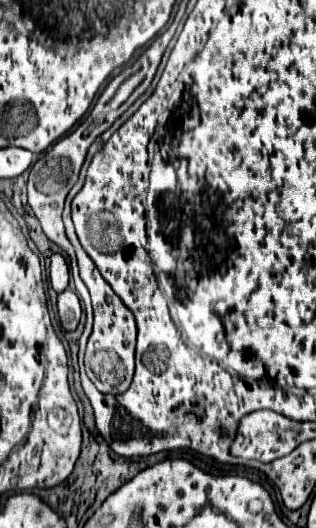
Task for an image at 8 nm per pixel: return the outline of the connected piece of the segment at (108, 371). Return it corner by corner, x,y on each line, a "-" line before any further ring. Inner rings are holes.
79,183
73,187
73,191
69,193
67,201
65,201
65,211
63,211
63,223
65,223
65,233
69,237
69,241
75,247
75,255
77,255
77,265
79,265
79,275
83,279
83,283
87,285
89,293
91,293
91,301
93,301
93,311
95,311
95,323
93,323
93,333
89,337
87,343
87,351
85,351
85,369
89,379
93,381
93,385
101,391
101,393
123,393
129,389
131,379
133,379
133,355
136,350
137,327
133,313
129,313
129,309
125,309
123,301
115,295
115,291
111,289
111,285
105,285
105,279
101,277
99,269
95,267
95,263
91,261
91,257
83,251
77,235
75,235
75,227
71,221
71,199
73,195
79,191

